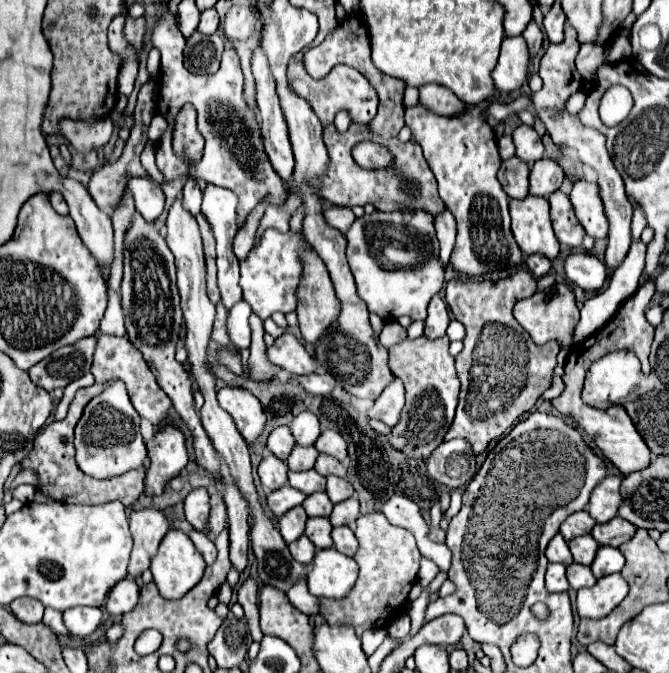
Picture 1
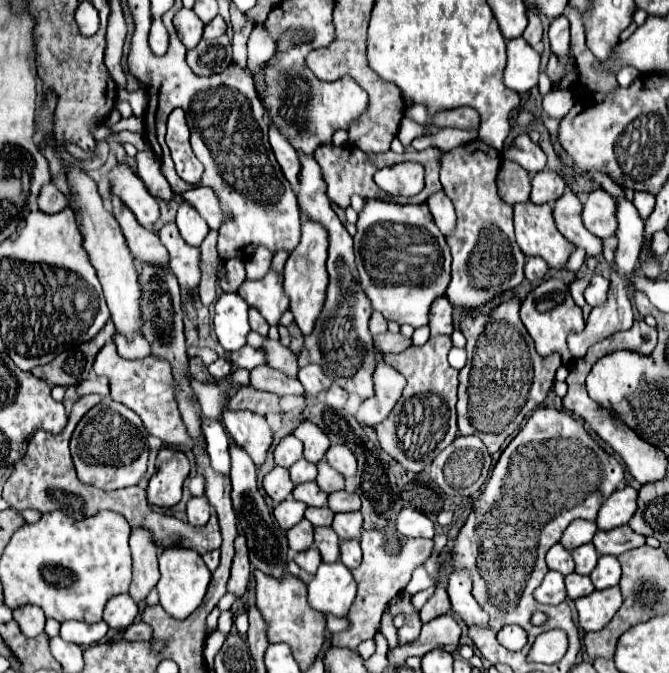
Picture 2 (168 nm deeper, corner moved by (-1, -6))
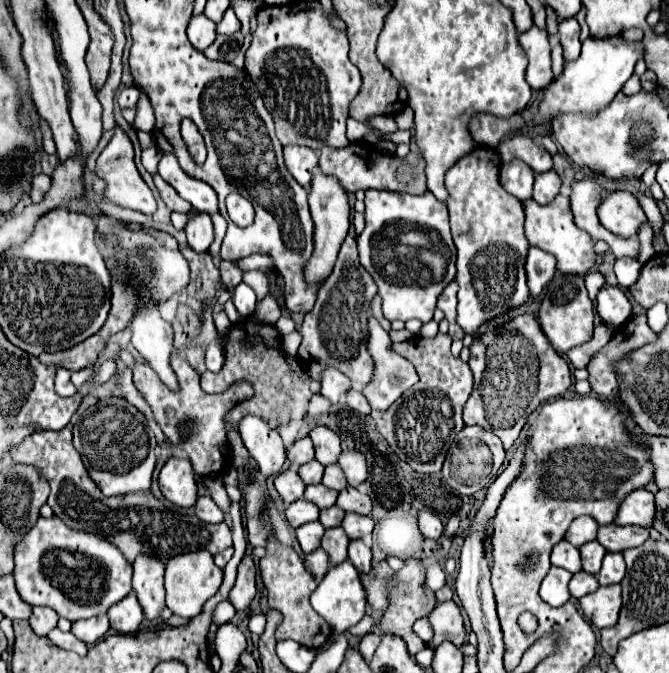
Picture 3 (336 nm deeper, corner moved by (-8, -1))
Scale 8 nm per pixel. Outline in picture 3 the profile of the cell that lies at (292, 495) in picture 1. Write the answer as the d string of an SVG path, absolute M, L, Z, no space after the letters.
M298 499L298 501L294 501L294 503L286 509L286 519L288 519L288 523L296 529L296 527L300 527L300 525L304 525L304 523L316 521L316 519L318 519L318 513L320 513L320 509L318 509L314 503L310 503L310 501L306 501L306 499Z

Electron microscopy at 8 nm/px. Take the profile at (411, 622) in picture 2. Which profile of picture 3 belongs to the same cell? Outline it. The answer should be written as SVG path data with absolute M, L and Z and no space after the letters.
M408 559L406 565L396 573L396 581L392 581L392 601L386 613L382 615L382 623L378 625L378 629L382 629L384 633L394 633L402 637L408 645L410 655L416 655L420 649L426 647L426 643L412 631L412 625L420 617L426 617L434 607L436 607L436 599L434 599L434 593L424 585L424 571L420 567L420 561Z

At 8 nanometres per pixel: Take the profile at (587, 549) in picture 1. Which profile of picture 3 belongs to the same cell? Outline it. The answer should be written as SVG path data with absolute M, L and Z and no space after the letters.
M590 541L590 543L584 543L580 547L580 555L582 555L582 569L586 573L592 573L596 575L602 567L602 557L604 557L606 549L598 543L598 541Z

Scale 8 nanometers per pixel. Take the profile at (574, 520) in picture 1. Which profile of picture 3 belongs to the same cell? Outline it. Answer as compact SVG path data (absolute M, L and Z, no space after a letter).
M584 515L584 517L576 517L570 525L570 529L566 531L566 541L570 541L574 547L580 547L592 539L596 539L598 533L598 523L596 519Z

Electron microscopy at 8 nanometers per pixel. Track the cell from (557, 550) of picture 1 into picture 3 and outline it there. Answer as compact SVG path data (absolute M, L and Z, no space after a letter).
M562 539L558 545L554 545L552 549L552 565L562 567L570 573L578 573L580 567L580 553L574 545L570 545L566 539Z

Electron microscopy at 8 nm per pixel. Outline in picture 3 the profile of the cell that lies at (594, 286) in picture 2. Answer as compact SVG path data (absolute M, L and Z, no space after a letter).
M610 283L600 289L596 297L596 309L604 323L612 323L616 327L620 327L624 321L628 321L628 317L632 317L628 297L620 287L614 287Z

